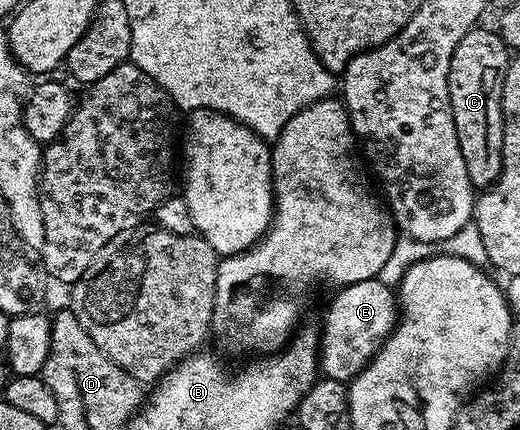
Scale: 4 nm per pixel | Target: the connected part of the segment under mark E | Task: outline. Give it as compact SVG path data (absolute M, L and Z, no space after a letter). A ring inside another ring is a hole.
M377 277L364 279L355 285L343 285L335 293L338 294L331 299L330 306L326 309L326 318L323 319L322 325L320 324L320 369L329 380L349 383L378 354L382 344L398 323L400 310L395 290L378 281Z

